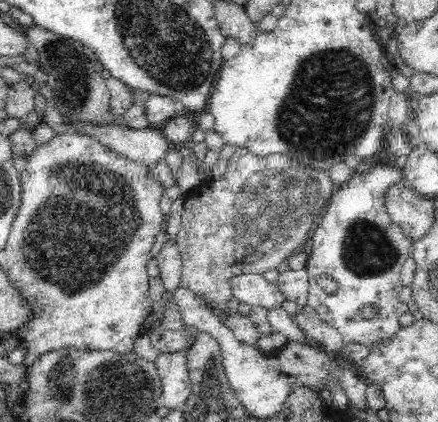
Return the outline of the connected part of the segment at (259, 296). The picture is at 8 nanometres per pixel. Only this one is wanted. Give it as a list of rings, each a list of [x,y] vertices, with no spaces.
[[[254,273],[232,278],[231,288],[233,296],[240,303],[249,304],[251,307],[262,306],[270,310],[282,307],[285,301],[276,283],[270,284],[262,275]]]

